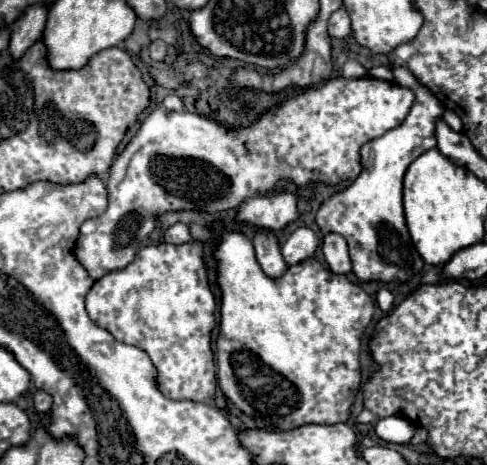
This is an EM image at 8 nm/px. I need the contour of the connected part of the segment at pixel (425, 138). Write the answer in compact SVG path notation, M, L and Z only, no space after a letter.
M393 66L392 72L394 81L410 88L416 96L410 114L398 128L362 146L362 174L344 192L328 198L316 214L316 222L322 234L336 232L346 238L352 272L358 280L364 282L408 282L416 278L424 268L424 260L416 252L406 228L402 210L402 180L408 166L420 154L436 146L434 122L444 114L444 106L430 90L424 90L424 86L420 86L420 82L407 68Z

